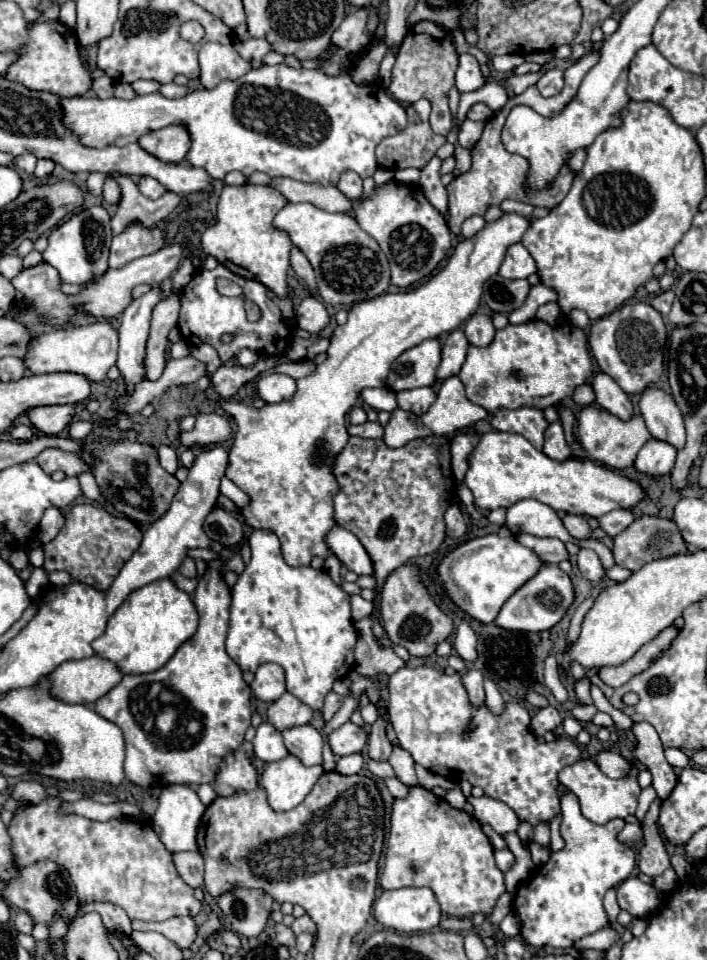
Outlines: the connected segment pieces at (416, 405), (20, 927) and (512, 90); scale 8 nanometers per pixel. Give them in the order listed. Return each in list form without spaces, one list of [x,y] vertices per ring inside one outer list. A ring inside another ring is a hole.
[[[412,388],[412,390],[396,392],[396,400],[402,410],[424,414],[430,408],[430,404],[436,400],[436,394],[432,388]]]
[[[18,912],[16,918],[14,918],[14,924],[16,924],[16,930],[18,932],[24,932],[24,934],[30,934],[32,932],[32,926],[34,926],[32,918],[26,912]]]
[[[538,72],[538,74],[524,74],[524,76],[516,76],[516,74],[512,74],[512,76],[504,82],[504,88],[506,88],[508,96],[514,98],[514,96],[522,94],[526,88],[534,86],[534,84],[538,82],[540,76],[542,76],[542,72]]]

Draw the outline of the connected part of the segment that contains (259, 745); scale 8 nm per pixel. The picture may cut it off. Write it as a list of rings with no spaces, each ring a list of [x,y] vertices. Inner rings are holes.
[[[262,722],[258,726],[256,738],[252,740],[252,744],[254,744],[256,756],[264,762],[276,762],[288,756],[288,750],[284,748],[284,742],[282,742],[282,734],[270,722]]]

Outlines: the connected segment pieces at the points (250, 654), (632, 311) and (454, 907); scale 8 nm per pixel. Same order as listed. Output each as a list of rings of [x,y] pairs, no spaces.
[[[254,530],[248,544],[252,550],[252,560],[232,588],[226,652],[242,670],[250,672],[256,672],[256,668],[264,662],[280,664],[286,670],[286,690],[310,708],[320,710],[326,694],[332,690],[334,680],[348,676],[356,664],[354,648],[358,636],[350,616],[350,596],[334,584],[326,570],[316,570],[312,566],[288,566],[282,556],[280,540],[272,530]]]
[[[638,302],[638,304],[624,304],[612,314],[592,322],[588,332],[588,346],[600,370],[610,374],[618,382],[618,386],[628,396],[632,396],[640,394],[646,386],[654,384],[660,378],[664,360],[662,348],[666,344],[666,338],[668,332],[662,314],[656,312],[650,304]]]
[[[412,786],[408,798],[394,800],[390,818],[390,836],[386,848],[386,862],[380,884],[384,890],[396,890],[404,886],[428,886],[442,906],[444,914],[466,918],[476,912],[490,914],[498,896],[506,892],[504,872],[494,862],[494,848],[488,836],[482,832],[480,822],[464,810],[452,808],[444,798],[434,796],[422,786]]]

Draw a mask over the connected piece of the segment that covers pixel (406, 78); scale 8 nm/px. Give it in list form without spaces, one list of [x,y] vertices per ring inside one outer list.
[[[418,22],[410,26],[392,68],[390,94],[402,104],[414,104],[420,98],[432,104],[432,130],[446,136],[452,128],[452,112],[448,106],[448,92],[454,86],[454,72],[458,68],[458,52],[452,34],[434,22]]]

